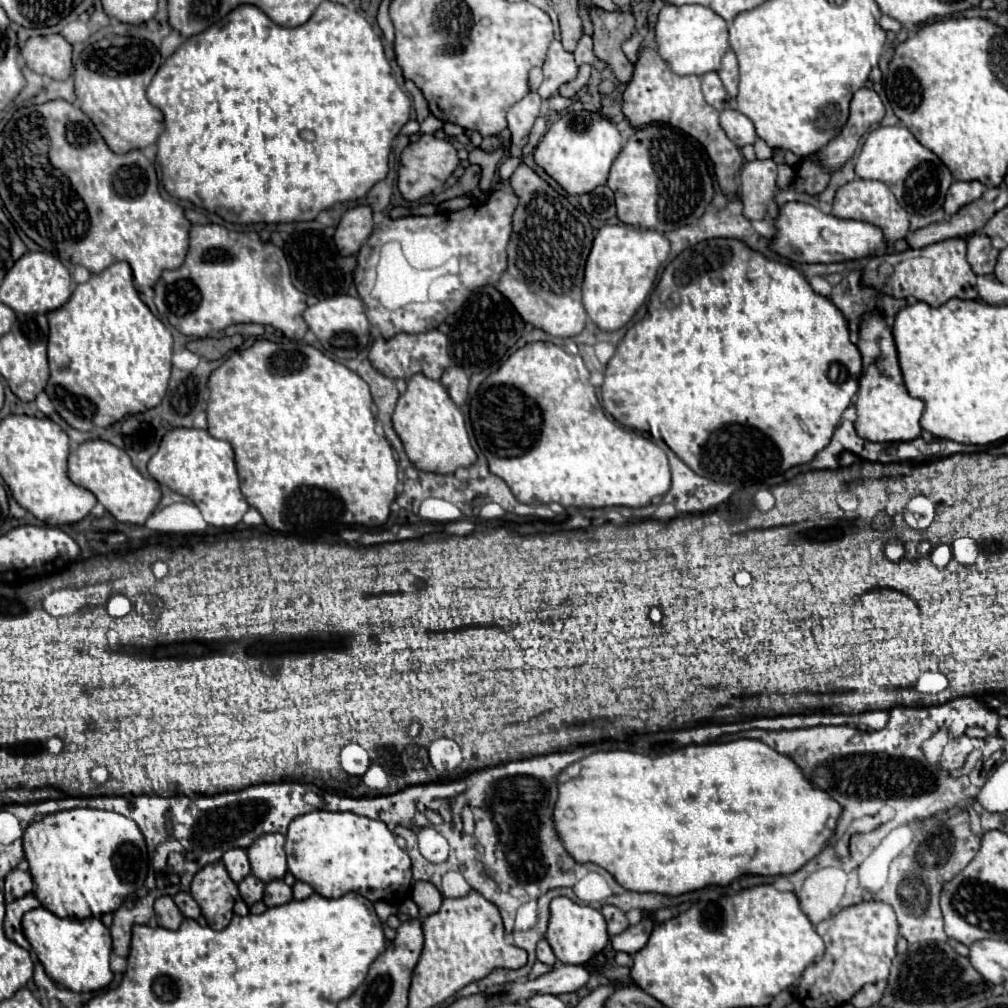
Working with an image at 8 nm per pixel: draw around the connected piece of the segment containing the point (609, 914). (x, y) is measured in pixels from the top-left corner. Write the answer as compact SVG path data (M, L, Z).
M603 905L603 911L601 913L603 913L605 921L607 921L607 931L609 931L611 937L623 933L629 927L629 921L627 921L625 911L621 911L621 909L613 907L613 905Z

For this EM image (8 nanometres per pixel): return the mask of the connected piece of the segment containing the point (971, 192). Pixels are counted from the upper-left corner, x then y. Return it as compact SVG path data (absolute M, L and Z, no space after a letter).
M955 181L947 193L947 199L945 199L945 213L953 215L957 213L963 205L979 199L983 193L983 185L979 181Z

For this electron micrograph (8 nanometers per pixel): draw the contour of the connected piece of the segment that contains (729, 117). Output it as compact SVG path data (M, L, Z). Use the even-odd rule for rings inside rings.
M725 109L721 111L721 127L727 133L727 137L741 149L749 143L755 143L757 133L755 133L755 125L751 123L751 119L747 119L743 113L735 111L735 109Z

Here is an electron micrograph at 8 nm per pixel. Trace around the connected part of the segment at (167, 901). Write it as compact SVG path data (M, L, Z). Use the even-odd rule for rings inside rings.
M161 895L155 901L155 913L157 913L159 925L165 929L179 929L181 921L183 921L183 915L179 913L175 901L169 895Z

